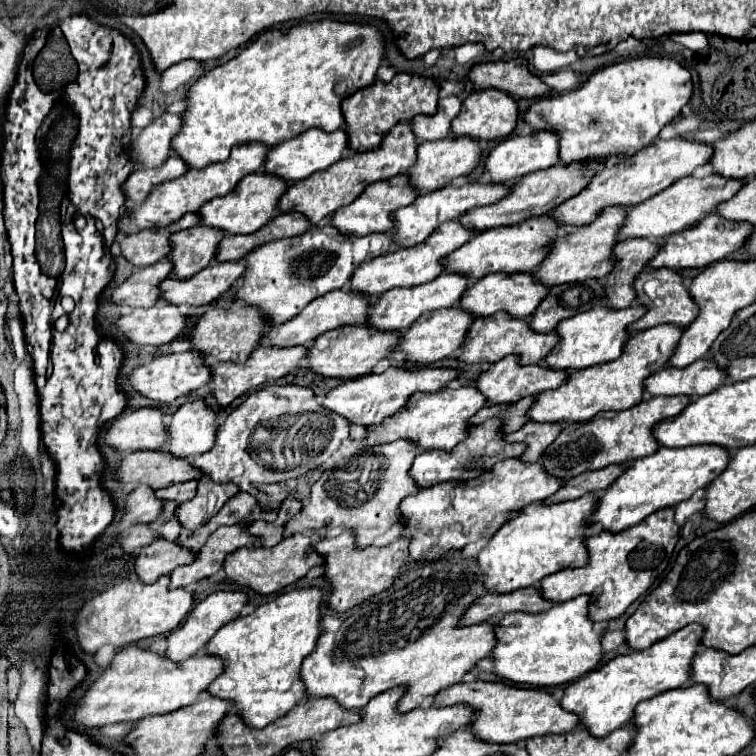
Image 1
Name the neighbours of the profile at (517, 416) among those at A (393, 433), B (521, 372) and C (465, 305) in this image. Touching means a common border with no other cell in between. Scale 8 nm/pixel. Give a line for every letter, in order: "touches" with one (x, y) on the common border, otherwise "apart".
A: touches (475, 413)
B: touches (510, 403)
C: apart

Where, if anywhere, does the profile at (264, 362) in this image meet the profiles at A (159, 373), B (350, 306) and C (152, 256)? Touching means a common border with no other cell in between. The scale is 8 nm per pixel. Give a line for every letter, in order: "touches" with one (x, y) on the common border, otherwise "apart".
A: touches (211, 374)
B: touches (283, 347)
C: apart

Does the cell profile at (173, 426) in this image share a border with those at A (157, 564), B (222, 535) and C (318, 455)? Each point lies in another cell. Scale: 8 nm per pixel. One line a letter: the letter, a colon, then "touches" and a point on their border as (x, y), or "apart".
A: apart
B: apart
C: touches (209, 448)

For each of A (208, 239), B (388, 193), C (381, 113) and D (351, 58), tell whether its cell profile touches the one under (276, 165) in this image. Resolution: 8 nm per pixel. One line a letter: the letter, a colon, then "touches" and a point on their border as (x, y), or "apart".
A: apart
B: apart
C: touches (346, 139)
D: touches (304, 131)

